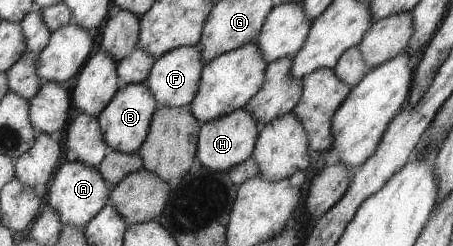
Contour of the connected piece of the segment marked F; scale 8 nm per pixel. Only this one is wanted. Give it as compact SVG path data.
M200 45L182 46L158 58L154 63L154 67L152 67L150 77L146 80L158 108L189 106L200 91L200 79L202 79L203 69L204 55L202 55Z

